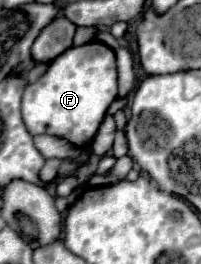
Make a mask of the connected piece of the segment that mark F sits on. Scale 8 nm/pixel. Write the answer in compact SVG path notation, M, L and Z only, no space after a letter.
M102 42L68 48L50 62L50 68L22 96L22 118L32 136L52 134L84 148L92 142L108 106L118 96L118 70L114 50Z

